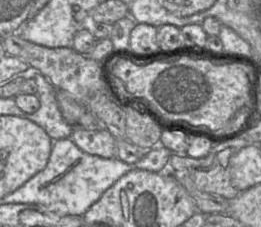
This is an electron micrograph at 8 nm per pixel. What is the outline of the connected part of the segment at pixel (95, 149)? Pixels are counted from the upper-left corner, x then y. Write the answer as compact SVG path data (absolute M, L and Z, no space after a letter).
M74 127L70 139L85 153L103 158L115 158L117 139L108 130Z

